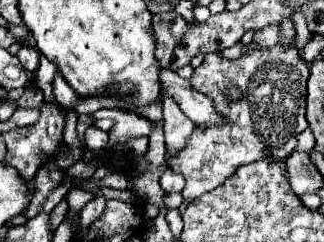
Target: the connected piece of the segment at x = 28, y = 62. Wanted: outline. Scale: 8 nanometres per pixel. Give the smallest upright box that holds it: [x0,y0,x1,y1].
[16,46,38,72]

